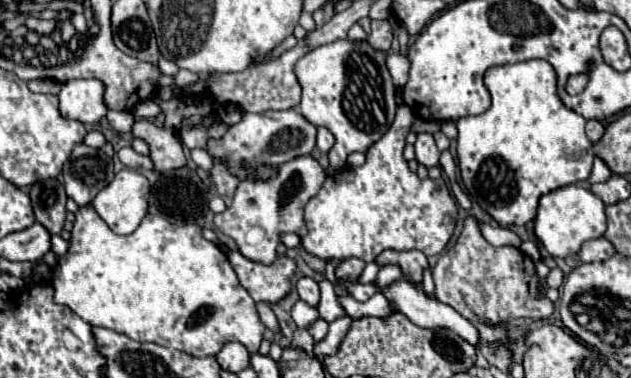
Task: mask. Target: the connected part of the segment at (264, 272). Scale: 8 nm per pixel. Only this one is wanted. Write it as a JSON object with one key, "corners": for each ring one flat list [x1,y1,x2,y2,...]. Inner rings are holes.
{"corners":[[231,250,229,262,241,282,241,286,251,294,253,300,277,302,289,292,289,278,295,272,295,262,279,256,273,266,261,266,257,262,249,262,241,252]]}

